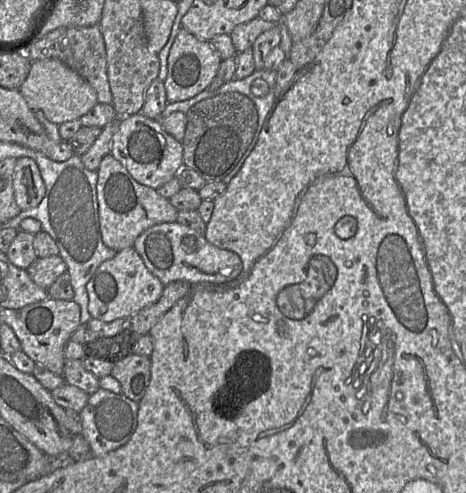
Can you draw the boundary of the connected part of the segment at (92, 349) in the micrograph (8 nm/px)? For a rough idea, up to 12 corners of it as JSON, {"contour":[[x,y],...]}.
{"contour":[[127,324],[112,337],[84,344],[85,356],[115,363],[133,353]]}

